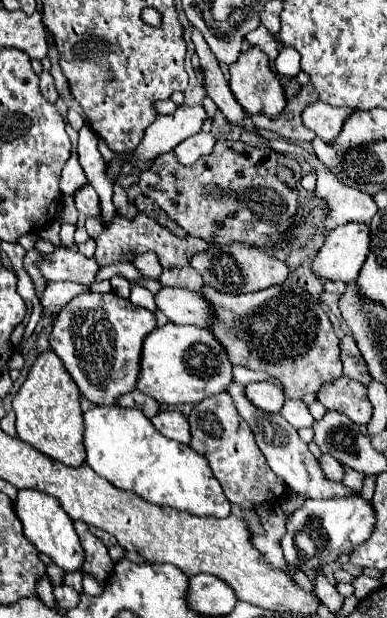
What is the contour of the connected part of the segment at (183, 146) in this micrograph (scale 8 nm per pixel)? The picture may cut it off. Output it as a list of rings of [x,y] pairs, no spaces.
[[[199,131],[199,133],[193,135],[191,139],[185,139],[183,143],[179,143],[179,147],[175,147],[175,155],[177,155],[179,163],[191,165],[191,163],[195,163],[199,157],[211,153],[215,141],[217,141],[217,139],[215,139],[215,135],[213,135],[211,131],[209,131],[209,133]]]

